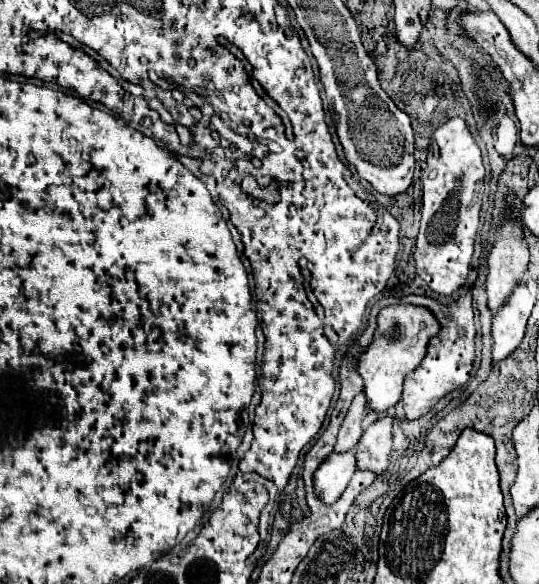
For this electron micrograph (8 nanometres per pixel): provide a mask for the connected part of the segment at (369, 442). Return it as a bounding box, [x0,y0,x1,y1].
[356,411,394,473]

